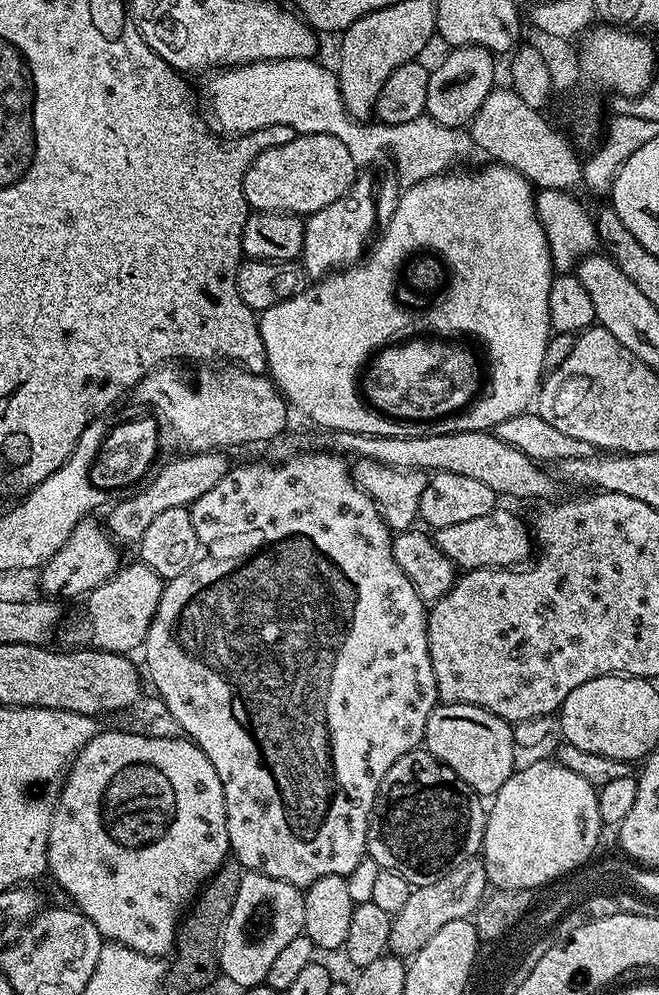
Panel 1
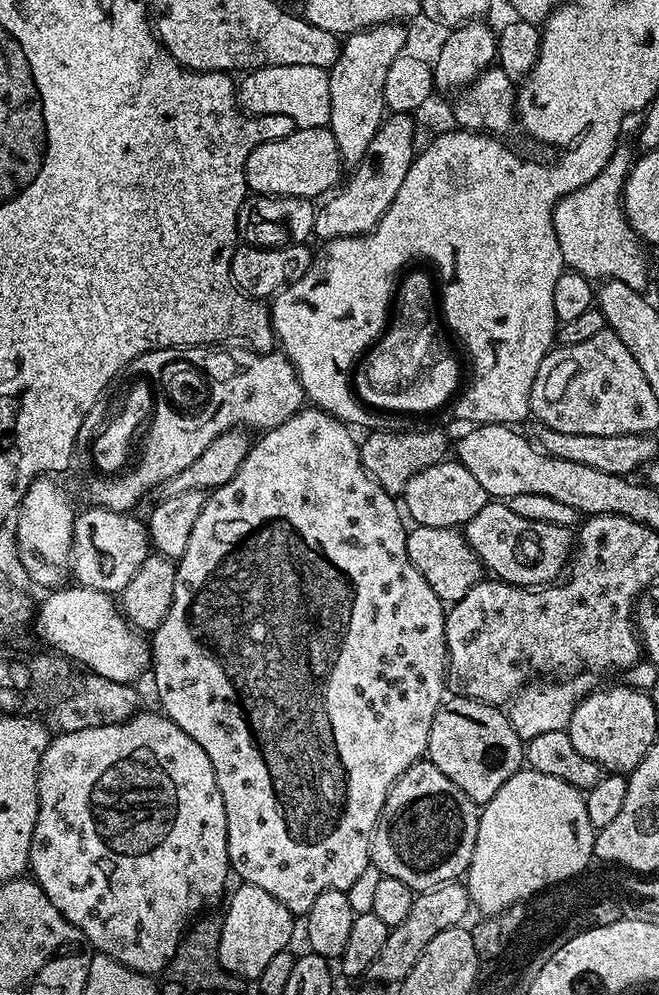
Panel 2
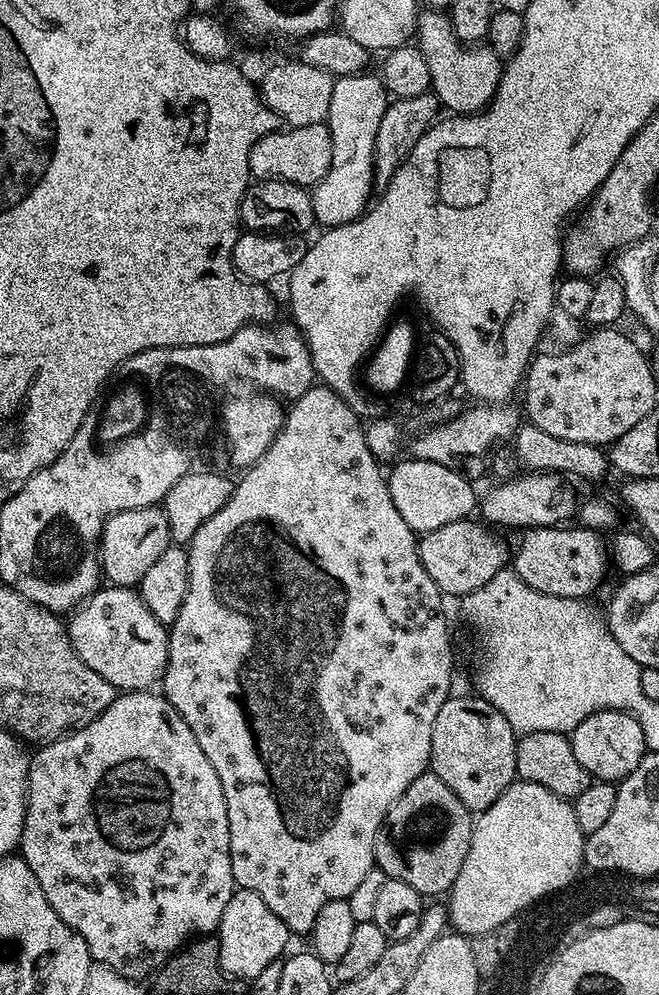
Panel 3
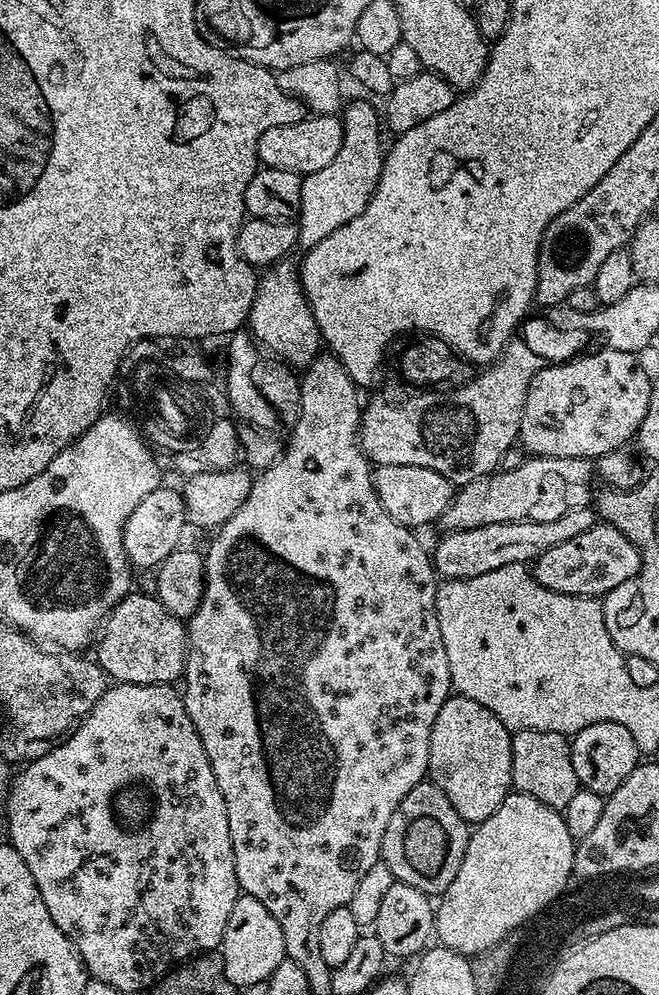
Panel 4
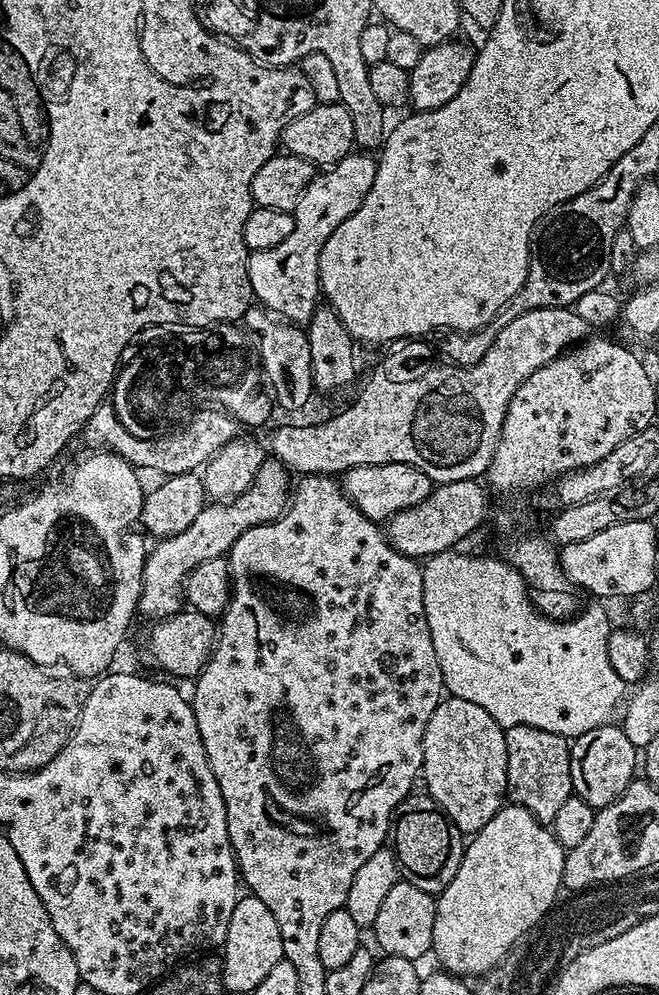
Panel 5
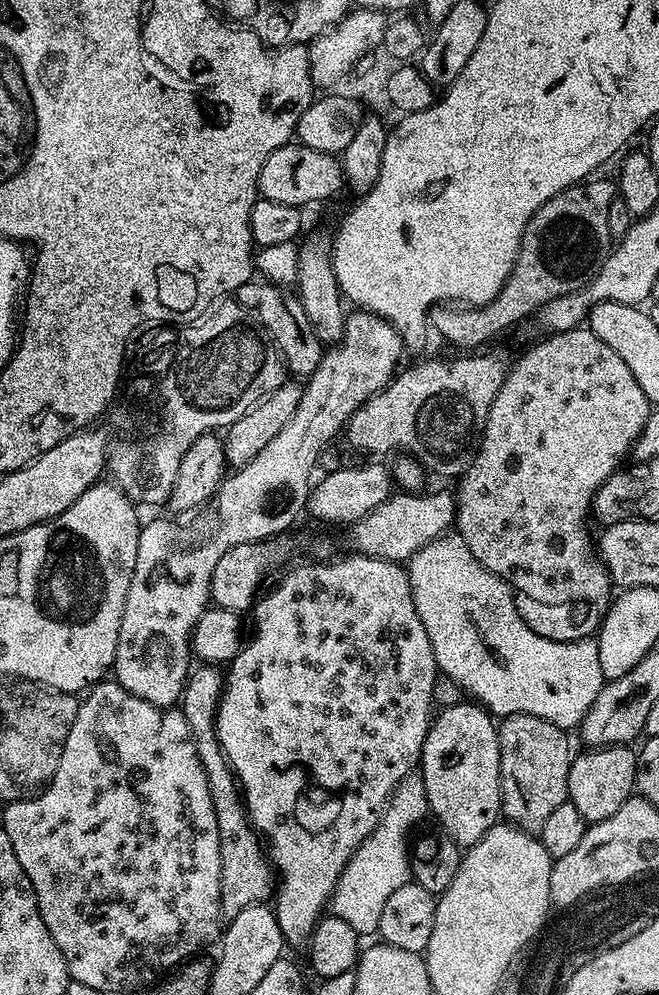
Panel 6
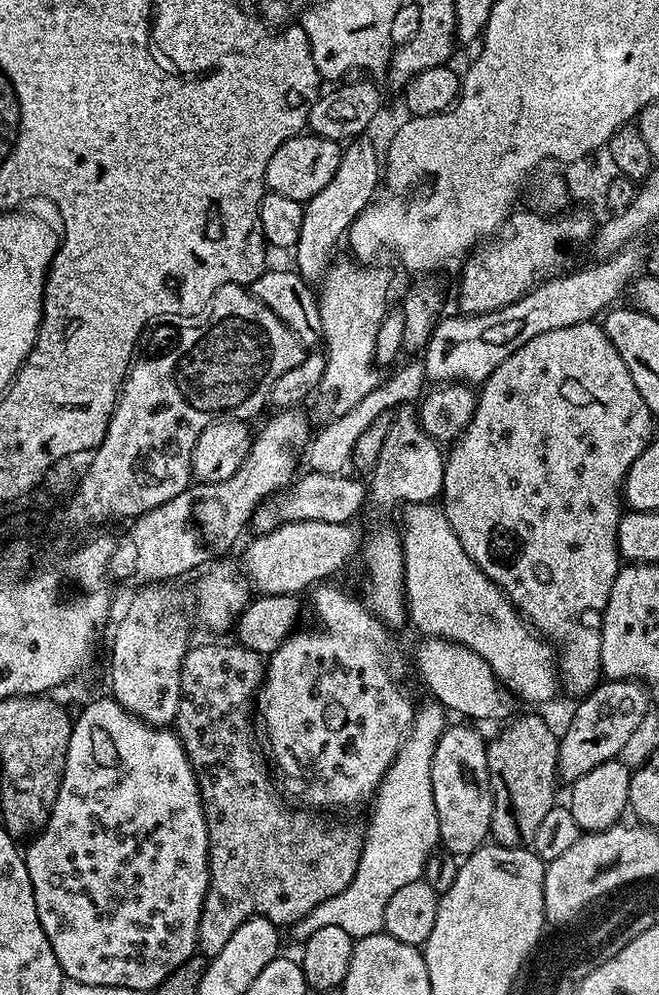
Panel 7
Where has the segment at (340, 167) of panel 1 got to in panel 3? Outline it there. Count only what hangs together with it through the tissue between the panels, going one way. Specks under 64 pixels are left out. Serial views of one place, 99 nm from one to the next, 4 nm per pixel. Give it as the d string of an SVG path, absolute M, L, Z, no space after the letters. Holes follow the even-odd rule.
M327 123L310 126L291 126L266 134L250 150L249 173L256 180L285 180L311 186L317 184L330 170L332 161L332 135Z

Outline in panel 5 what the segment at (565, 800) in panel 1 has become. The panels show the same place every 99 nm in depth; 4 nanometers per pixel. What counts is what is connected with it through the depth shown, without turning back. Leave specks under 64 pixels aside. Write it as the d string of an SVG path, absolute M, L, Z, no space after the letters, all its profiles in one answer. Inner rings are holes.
M505 803L498 814L467 841L458 874L454 874L450 886L436 896L432 952L440 959L439 967L461 978L479 978L489 972L497 964L500 952L504 952L504 944L512 944L512 939L520 936L530 921L542 921L557 903L556 895L562 892L564 882L565 855L566 849L554 838L549 825L537 821L528 809Z

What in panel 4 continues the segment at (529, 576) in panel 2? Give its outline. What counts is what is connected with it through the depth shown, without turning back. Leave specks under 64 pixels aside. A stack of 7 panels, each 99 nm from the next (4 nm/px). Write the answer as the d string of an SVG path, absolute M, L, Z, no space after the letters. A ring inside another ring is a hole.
M597 522L586 534L569 538L546 550L534 562L536 583L558 594L603 598L616 586L634 578L640 570L640 550L614 526Z

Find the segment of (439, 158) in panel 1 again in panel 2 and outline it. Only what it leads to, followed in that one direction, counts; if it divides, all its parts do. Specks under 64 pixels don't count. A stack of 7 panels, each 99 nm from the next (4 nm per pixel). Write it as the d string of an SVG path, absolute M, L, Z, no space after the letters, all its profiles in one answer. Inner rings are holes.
M274 66L253 68L238 84L238 104L254 116L286 114L297 128L321 128L330 118L328 72L318 66Z

